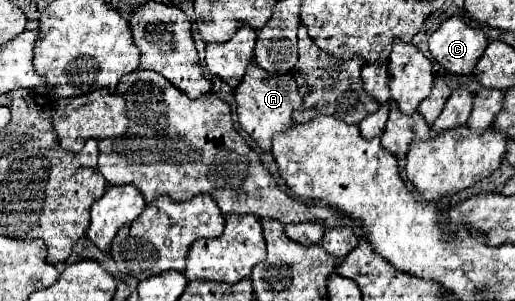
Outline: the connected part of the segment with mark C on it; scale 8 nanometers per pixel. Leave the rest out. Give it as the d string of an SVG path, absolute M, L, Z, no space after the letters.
M462 17L446 19L428 37L430 55L452 75L470 75L484 53L488 39L482 29L464 23Z

